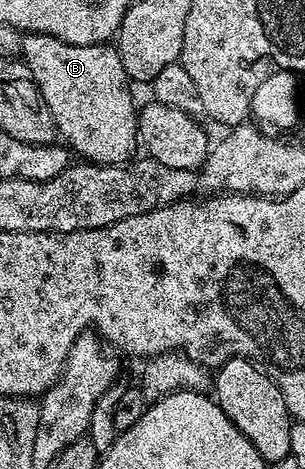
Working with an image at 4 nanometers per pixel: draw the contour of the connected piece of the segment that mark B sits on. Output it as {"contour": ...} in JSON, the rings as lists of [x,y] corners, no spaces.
{"contour":[[[32,32],[23,37],[21,59],[29,66],[33,82],[37,90],[41,90],[45,106],[49,106],[49,114],[53,114],[58,135],[72,153],[80,152],[83,155],[80,157],[92,164],[125,164],[136,155],[135,146],[137,148],[140,143],[139,117],[133,98],[130,97],[129,81],[125,66],[121,66],[118,48],[110,43],[73,46],[69,42],[61,42],[61,38]]]}

